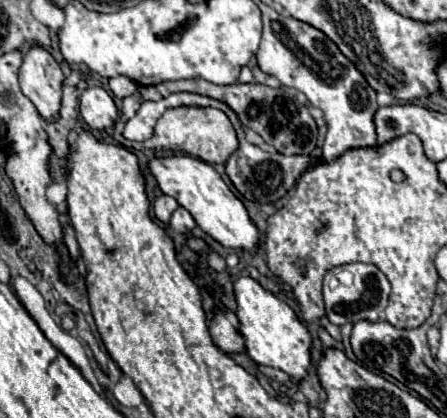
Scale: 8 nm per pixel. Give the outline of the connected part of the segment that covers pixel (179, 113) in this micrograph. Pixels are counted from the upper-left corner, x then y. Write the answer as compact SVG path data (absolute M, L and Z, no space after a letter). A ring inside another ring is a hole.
M128 96L124 98L124 104L122 104L122 114L120 118L116 120L116 126L114 126L114 140L120 142L122 146L126 148L136 148L136 150L144 150L144 148L168 148L168 150L182 150L186 154L192 154L208 164L222 164L228 160L228 156L238 148L238 140L236 140L236 132L228 120L228 116L222 112L222 110L216 110L216 108L188 108L188 106L180 106L180 108L172 108L172 110L166 110L160 118L158 118L158 124L154 128L154 134L152 138L144 140L144 142L130 142L122 136L122 130L124 130L124 124L128 122L128 118L134 116L134 112L140 108L140 102L138 98L134 96Z

